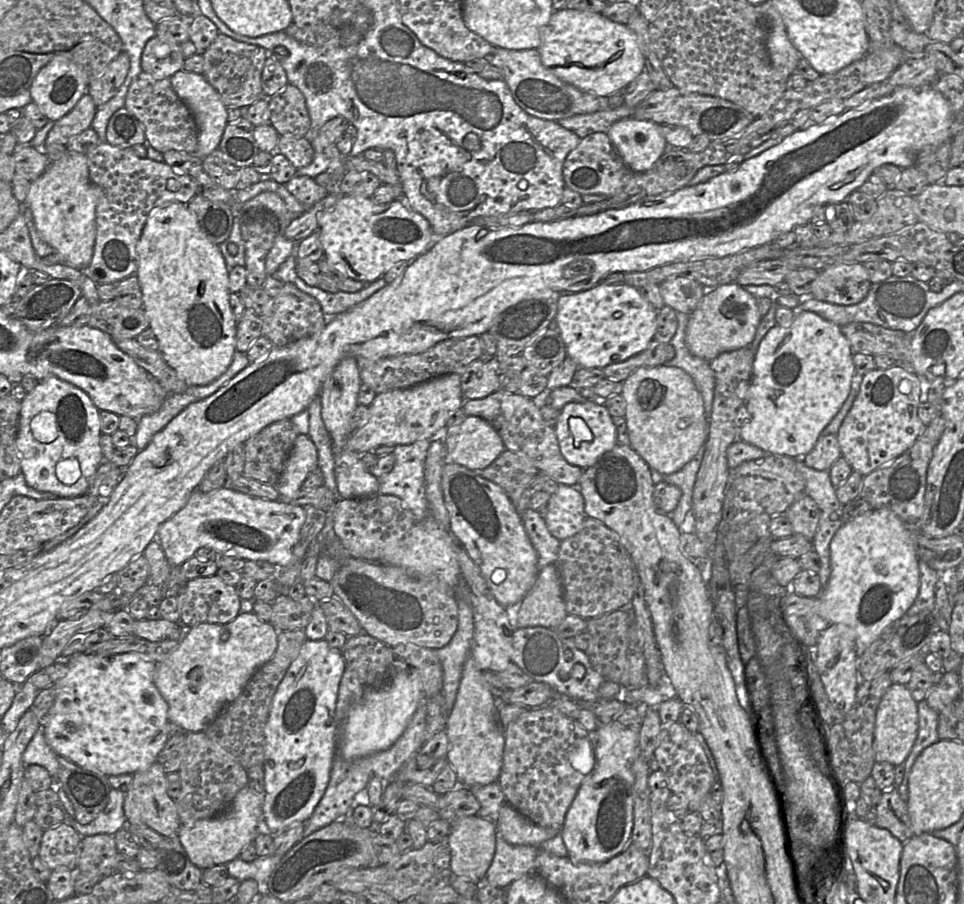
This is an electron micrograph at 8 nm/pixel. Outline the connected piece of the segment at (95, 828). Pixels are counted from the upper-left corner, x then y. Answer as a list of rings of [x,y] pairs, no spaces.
[[[111,788],[106,807],[92,822],[82,825],[66,814],[65,821],[62,823],[72,826],[82,837],[96,834],[114,835],[127,825],[124,814],[125,796],[126,793]]]

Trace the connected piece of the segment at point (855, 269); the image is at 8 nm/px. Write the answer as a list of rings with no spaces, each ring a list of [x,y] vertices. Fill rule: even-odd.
[[[838,263],[819,271],[812,296],[836,305],[854,305],[867,296],[871,284],[862,263]]]

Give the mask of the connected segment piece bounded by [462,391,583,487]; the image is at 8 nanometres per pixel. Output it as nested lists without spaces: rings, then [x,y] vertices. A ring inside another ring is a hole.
[[[496,391],[481,399],[465,399],[462,409],[467,416],[486,420],[502,438],[505,449],[526,457],[540,471],[548,474],[558,484],[577,487],[583,469],[569,464],[562,455],[554,427],[540,413],[540,400],[519,393]]]

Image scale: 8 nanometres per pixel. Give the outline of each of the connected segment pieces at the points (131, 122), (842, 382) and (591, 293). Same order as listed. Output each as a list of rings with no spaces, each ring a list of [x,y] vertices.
[[[125,107],[110,118],[106,130],[106,142],[120,148],[131,148],[146,142],[142,123]]]
[[[803,311],[796,314],[789,327],[774,326],[761,341],[756,354],[747,395],[748,419],[740,429],[739,439],[769,454],[804,460],[850,393],[852,378],[856,373],[853,355],[841,326],[814,312]]]
[[[599,283],[585,291],[562,294],[554,320],[569,358],[580,368],[603,369],[643,352],[654,339],[657,315],[658,310],[637,288]]]

